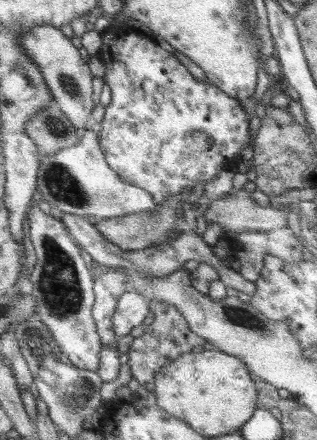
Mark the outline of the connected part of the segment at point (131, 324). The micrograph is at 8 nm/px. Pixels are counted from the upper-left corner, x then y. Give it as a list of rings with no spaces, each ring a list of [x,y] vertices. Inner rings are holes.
[[[127,290],[118,299],[117,310],[113,316],[113,328],[118,338],[125,337],[132,331],[132,328],[140,326],[148,316],[148,298],[142,293]]]

